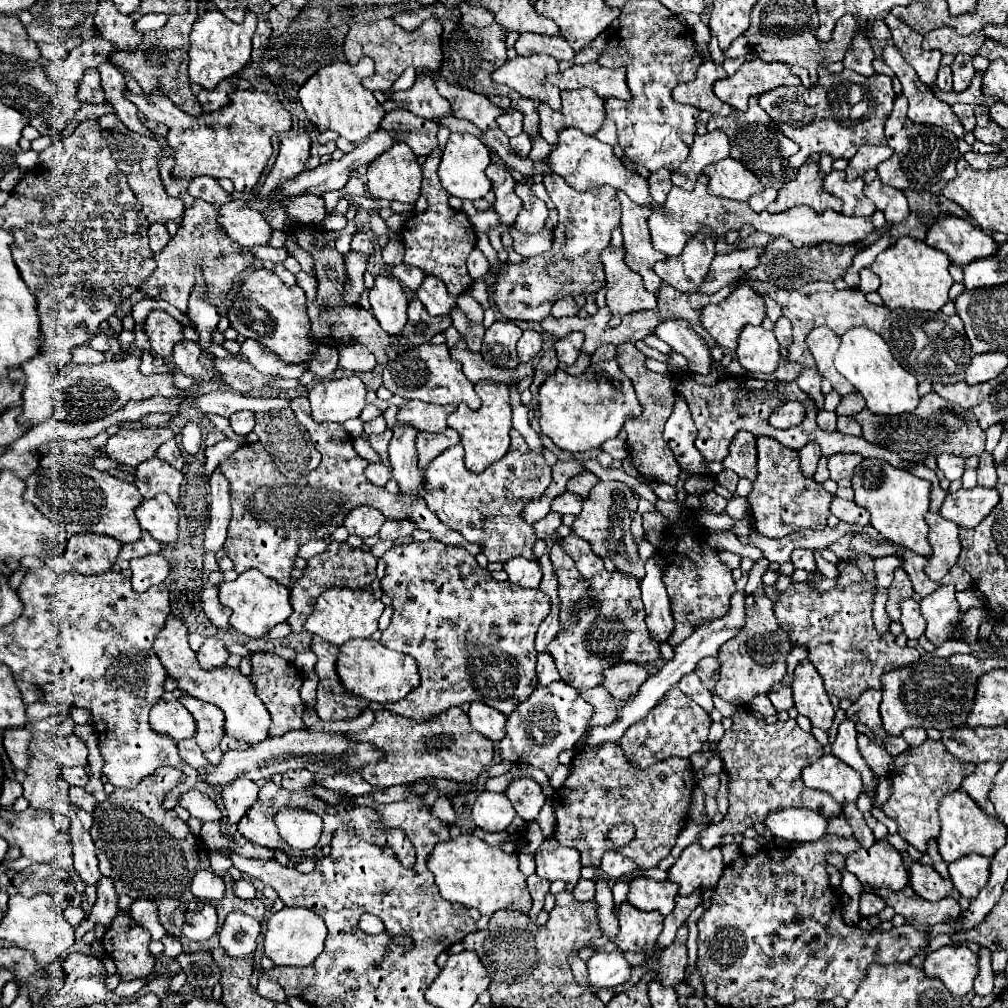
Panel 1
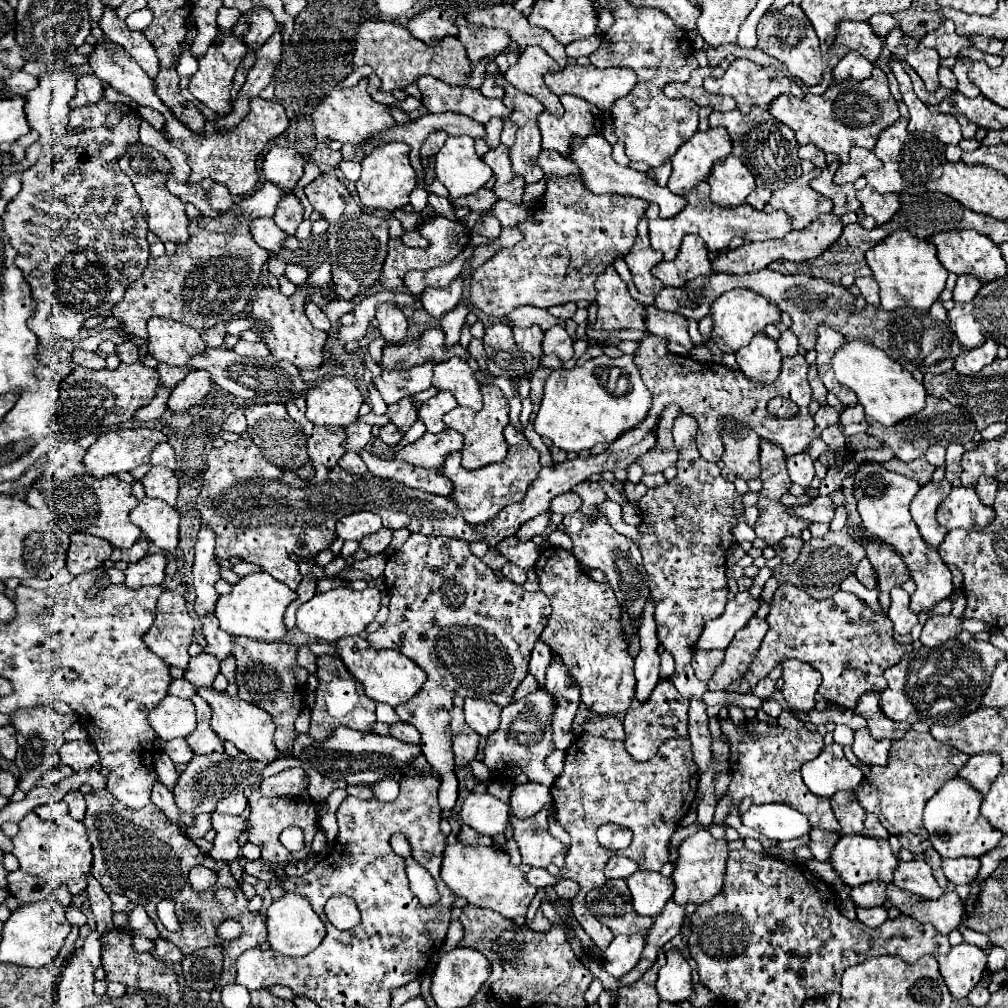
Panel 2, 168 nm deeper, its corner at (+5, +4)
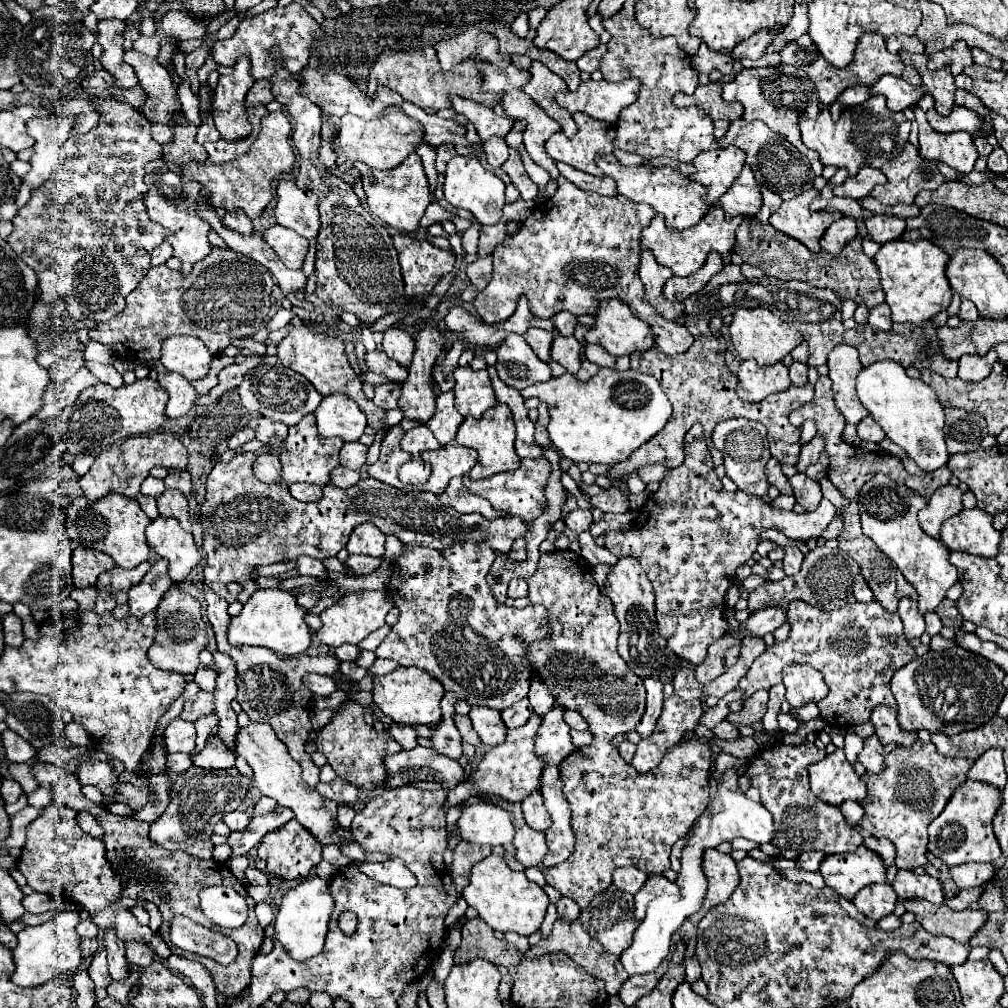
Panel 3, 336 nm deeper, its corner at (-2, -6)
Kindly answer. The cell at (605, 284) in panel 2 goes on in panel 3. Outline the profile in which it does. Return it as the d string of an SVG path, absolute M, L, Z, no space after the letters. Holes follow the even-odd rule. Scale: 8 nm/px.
M617 298L599 302L595 326L585 334L585 342L603 346L613 356L631 354L635 350L647 350L655 342L651 338L651 326L631 314Z

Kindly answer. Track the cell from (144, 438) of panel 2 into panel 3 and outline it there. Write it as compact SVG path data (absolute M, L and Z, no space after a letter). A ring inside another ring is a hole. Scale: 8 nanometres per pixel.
M173 434L131 436L123 444L117 444L117 446L111 446L107 450L103 450L95 458L89 472L85 476L81 476L79 484L81 484L83 492L87 494L87 498L91 502L97 500L97 498L103 498L111 490L115 490L119 494L125 494L127 498L135 498L139 494L141 482L149 476L149 470L153 466L167 466L167 468L185 470L185 466L187 466L187 448Z

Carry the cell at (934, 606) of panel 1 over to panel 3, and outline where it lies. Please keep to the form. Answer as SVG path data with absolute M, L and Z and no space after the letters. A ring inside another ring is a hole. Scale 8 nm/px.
M883 474L873 476L869 482L863 484L859 492L859 514L863 534L869 536L877 544L877 548L895 562L895 566L903 572L907 582L913 584L913 588L919 594L921 614L935 612L947 596L947 590L959 580L955 566L947 560L949 548L943 542L937 542L931 536L927 536L917 522L917 512L925 504L927 500L921 494L903 484L893 482Z

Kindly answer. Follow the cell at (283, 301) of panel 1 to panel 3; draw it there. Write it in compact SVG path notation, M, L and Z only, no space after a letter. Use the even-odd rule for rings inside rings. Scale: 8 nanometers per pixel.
M309 326L293 328L287 334L287 342L279 342L279 362L283 366L299 372L301 376L305 376L319 390L319 394L323 394L323 396L329 396L329 394L335 394L335 392L341 392L341 394L351 396L359 404L359 408L363 408L363 412L367 414L367 424L369 426L373 426L377 430L383 426L383 410L377 408L365 396L365 392L361 388L363 384L355 376L355 370L349 364L349 358L347 358L343 340L333 338L333 336L327 336L327 334L319 334L313 328L309 328Z

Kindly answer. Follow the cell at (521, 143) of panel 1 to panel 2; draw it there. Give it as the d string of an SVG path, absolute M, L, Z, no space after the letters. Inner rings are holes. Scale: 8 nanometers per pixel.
M508 118L504 120L504 130L502 130L502 144L506 146L512 146L514 144L514 138L516 138L516 124Z

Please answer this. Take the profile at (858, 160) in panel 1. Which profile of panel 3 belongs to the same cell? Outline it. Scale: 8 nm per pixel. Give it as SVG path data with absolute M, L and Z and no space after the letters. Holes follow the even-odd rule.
M861 166L857 176L853 178L847 178L843 184L835 186L835 194L837 196L845 196L845 198L853 198L853 200L859 200L859 198L865 198L871 194L871 190L877 186L877 184L885 184L887 178L881 170L873 168L873 166Z

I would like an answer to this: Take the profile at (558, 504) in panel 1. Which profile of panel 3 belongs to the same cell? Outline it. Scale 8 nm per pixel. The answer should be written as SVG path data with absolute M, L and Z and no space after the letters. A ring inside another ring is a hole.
M577 508L577 510L573 510L573 512L569 512L569 514L565 516L567 528L573 530L575 534L581 534L583 530L589 530L591 522L593 522L591 512L589 512L589 510L583 510L583 508Z

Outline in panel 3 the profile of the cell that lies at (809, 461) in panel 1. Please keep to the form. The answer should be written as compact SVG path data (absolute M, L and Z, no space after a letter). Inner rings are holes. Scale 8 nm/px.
M795 474L789 478L791 486L793 486L793 496L797 498L799 504L805 506L807 512L813 512L819 502L821 502L821 486L817 480L811 480L809 476L805 474Z

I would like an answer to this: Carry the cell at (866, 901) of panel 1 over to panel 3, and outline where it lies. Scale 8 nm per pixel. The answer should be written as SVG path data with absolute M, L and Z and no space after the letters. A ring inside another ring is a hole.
M871 884L859 890L859 894L853 898L853 904L865 918L879 922L895 910L897 894L891 884Z

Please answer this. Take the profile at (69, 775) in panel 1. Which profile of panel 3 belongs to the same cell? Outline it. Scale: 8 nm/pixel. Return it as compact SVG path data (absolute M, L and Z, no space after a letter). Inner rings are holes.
M39 786L27 800L31 806L35 808L47 808L53 802L53 794L51 794L51 786Z

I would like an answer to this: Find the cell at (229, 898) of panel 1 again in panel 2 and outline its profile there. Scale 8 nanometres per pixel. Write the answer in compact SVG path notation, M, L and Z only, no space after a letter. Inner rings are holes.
M92 790L90 794L84 796L84 800L88 806L84 824L88 828L92 852L94 852L92 874L102 884L102 890L106 894L126 894L130 900L146 898L148 904L144 908L146 908L148 916L152 918L152 922L156 924L160 936L168 942L174 942L184 954L186 954L186 944L206 944L206 946L222 944L224 966L222 966L222 976L218 980L216 989L221 991L227 984L234 983L238 956L244 950L256 948L266 940L266 922L262 916L254 916L248 912L248 908L246 908L248 898L242 894L238 882L232 878L228 864L218 862L218 860L210 858L208 854L202 854L200 848L194 842L190 842L190 838L178 826L174 826L156 806L144 806L140 810L132 810L132 808L120 804L114 796L110 796L108 790ZM194 864L202 864L210 870L214 870L218 874L214 890L232 888L238 896L236 904L232 904L228 908L220 908L220 904L216 904L212 900L212 890L196 894L196 890L192 890L192 886L188 882L188 872ZM164 898L176 900L180 904L178 906L180 914L184 914L186 910L194 910L196 922L182 922L182 932L176 932L176 934L166 932L166 928L160 924L160 920L156 916L156 904L162 902ZM228 918L238 918L238 922L242 924L244 930L238 938L222 940L216 934L216 928L218 928L218 924L222 924Z

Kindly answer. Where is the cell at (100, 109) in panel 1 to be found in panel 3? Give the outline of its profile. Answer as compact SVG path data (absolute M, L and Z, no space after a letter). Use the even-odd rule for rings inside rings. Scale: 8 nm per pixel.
M125 50L125 62L135 66L135 72L139 76L139 84L143 86L147 100L145 106L139 108L139 112L149 122L161 122L167 124L171 114L175 110L181 110L175 84L167 72L155 58L149 58L137 50Z

